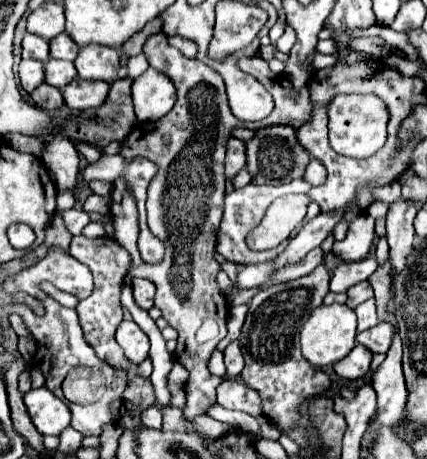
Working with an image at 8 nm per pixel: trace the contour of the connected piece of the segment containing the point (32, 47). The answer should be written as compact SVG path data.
M25 33L23 37L23 59L37 59L37 61L49 61L49 43L41 39L39 35Z

